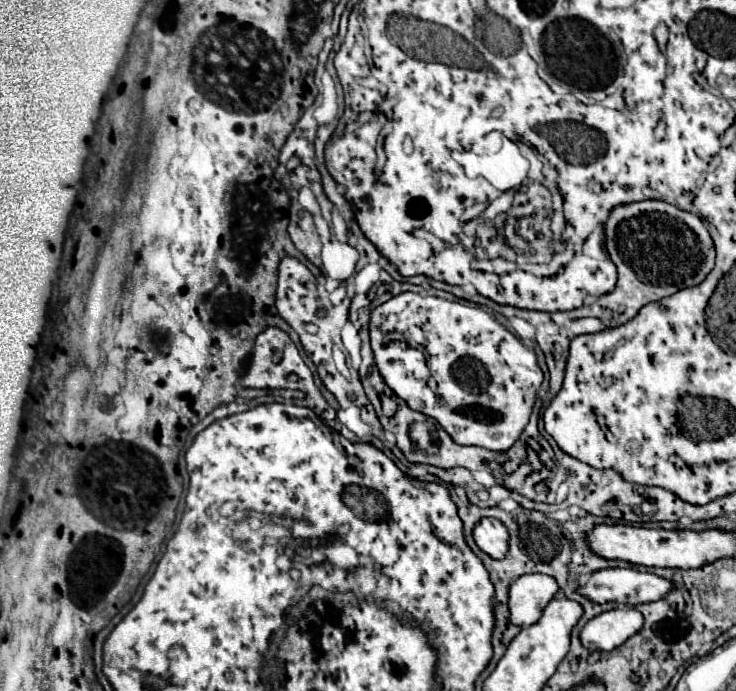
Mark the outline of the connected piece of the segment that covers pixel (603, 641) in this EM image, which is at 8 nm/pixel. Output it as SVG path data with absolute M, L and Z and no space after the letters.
M633 606L601 612L581 630L581 642L589 650L615 650L643 628L643 614Z

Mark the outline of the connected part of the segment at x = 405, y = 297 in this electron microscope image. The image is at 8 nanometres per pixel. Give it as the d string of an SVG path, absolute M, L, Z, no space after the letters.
M403 292L371 314L371 350L385 384L407 402L411 410L431 416L461 446L509 450L529 422L543 372L537 356L515 334L477 306L465 306L435 296Z

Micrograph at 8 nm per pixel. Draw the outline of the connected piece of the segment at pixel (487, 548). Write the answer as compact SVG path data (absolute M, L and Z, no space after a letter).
M483 518L475 530L473 530L473 538L477 542L477 546L491 558L499 560L507 556L509 550L509 532L507 528L495 520L495 518Z

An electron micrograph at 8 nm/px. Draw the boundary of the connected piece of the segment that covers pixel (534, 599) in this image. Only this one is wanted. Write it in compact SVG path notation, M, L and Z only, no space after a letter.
M523 574L509 588L511 622L531 626L541 618L543 608L557 594L559 584L547 574Z

